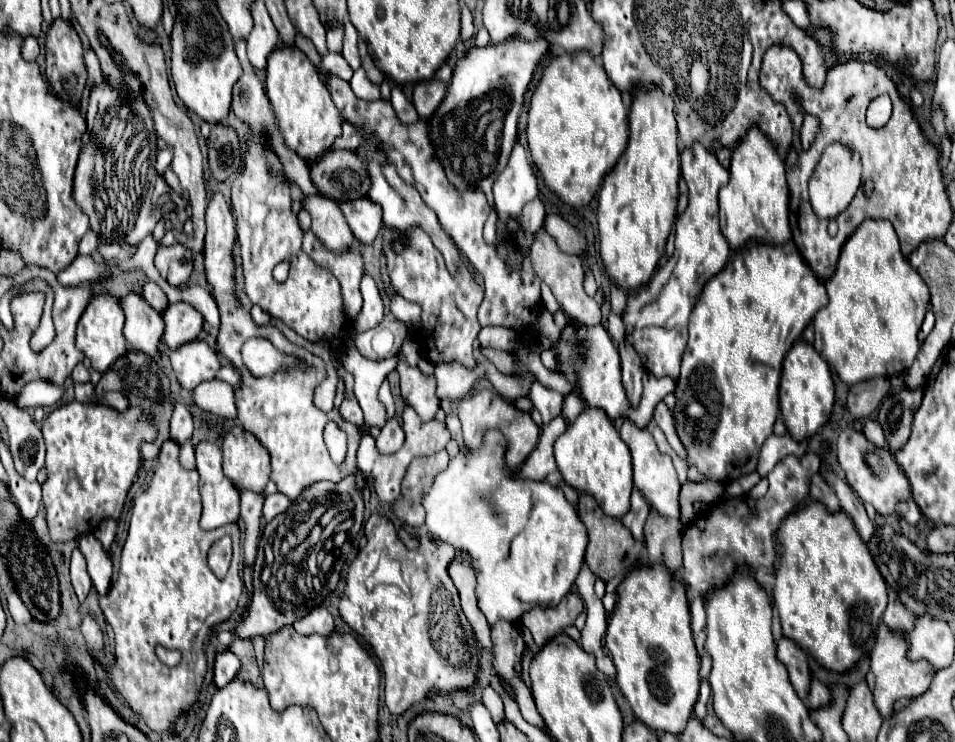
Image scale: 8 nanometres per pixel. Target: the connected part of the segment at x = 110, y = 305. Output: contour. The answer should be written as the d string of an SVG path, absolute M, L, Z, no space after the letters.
M107 291L91 297L77 325L77 349L91 359L93 369L103 373L117 357L121 357L121 353L125 353L127 343L123 337L123 325L125 325L125 317L119 307L119 299L111 297Z

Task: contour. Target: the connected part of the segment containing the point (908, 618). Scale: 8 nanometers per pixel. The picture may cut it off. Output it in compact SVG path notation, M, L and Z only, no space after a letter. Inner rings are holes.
M889 593L889 605L883 613L883 621L895 629L895 631L905 631L909 629L909 625L913 625L913 613L909 613L909 609L905 609L905 605L901 605L897 593Z

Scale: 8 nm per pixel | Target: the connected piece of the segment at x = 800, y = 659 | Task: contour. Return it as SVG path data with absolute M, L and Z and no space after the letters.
M783 637L777 643L777 659L785 665L793 689L805 701L809 697L809 687L811 687L811 671L805 651L795 641Z

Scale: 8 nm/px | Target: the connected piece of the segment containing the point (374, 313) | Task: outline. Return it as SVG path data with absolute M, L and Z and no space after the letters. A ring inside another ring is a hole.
M365 273L361 281L361 293L363 293L363 309L357 315L355 327L377 327L383 321L383 299L375 285L375 281Z

